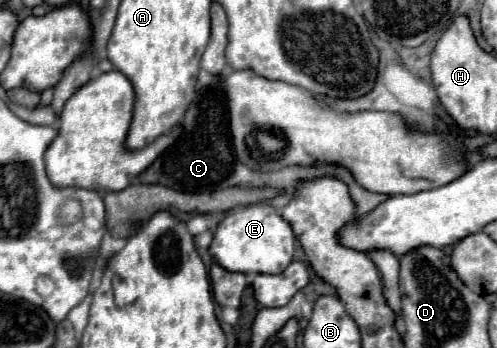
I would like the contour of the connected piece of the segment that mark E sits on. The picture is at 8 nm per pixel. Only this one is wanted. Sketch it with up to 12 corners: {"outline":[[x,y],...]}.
{"outline":[[271,204],[235,208],[209,254],[229,272],[281,274],[295,234]]}

